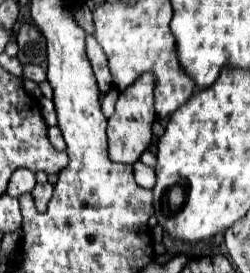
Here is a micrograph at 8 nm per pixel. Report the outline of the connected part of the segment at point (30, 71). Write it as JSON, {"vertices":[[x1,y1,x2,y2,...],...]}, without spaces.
{"vertices":[[24,66,24,76,26,78,30,78,30,80,34,80,36,84,42,84,42,82,46,82,46,72,40,68,40,66]]}

